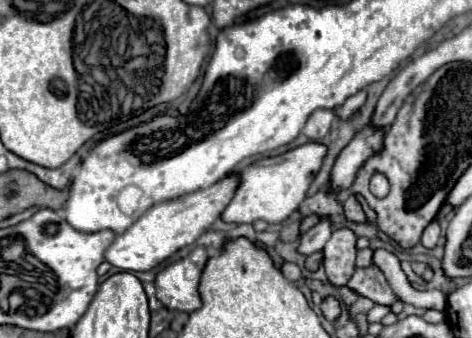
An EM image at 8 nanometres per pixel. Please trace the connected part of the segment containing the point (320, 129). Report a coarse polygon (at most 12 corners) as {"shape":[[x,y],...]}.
{"shape":[[317,109],[309,115],[303,133],[311,141],[327,135],[335,113]]}

